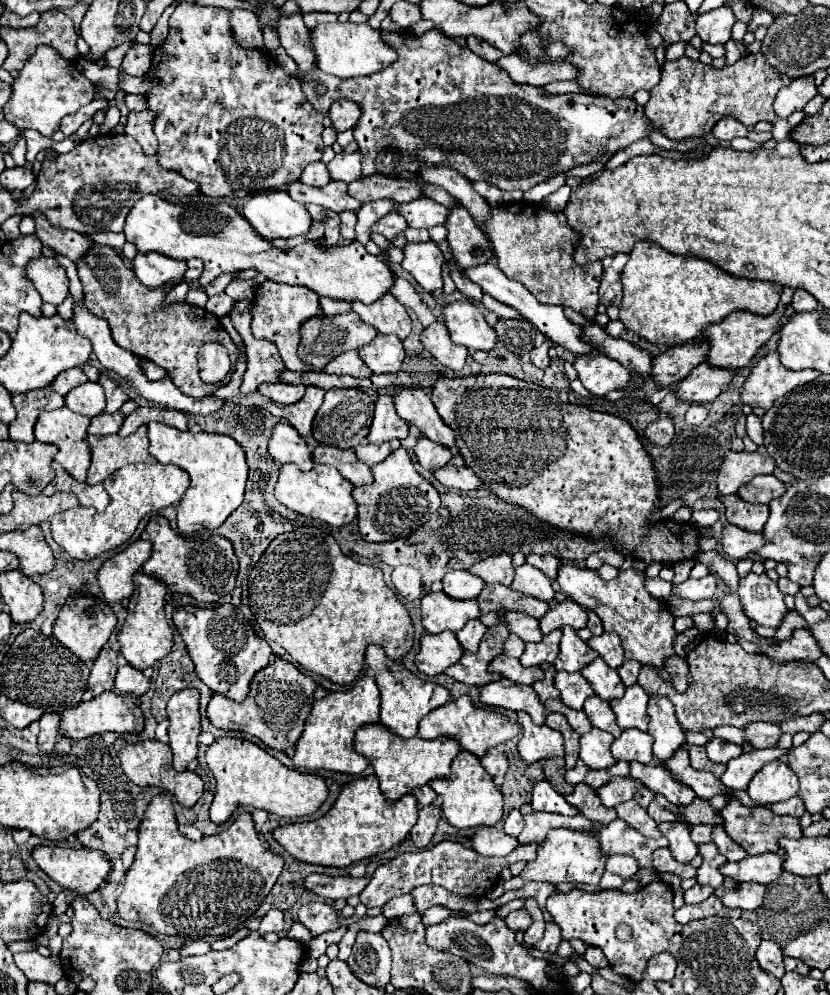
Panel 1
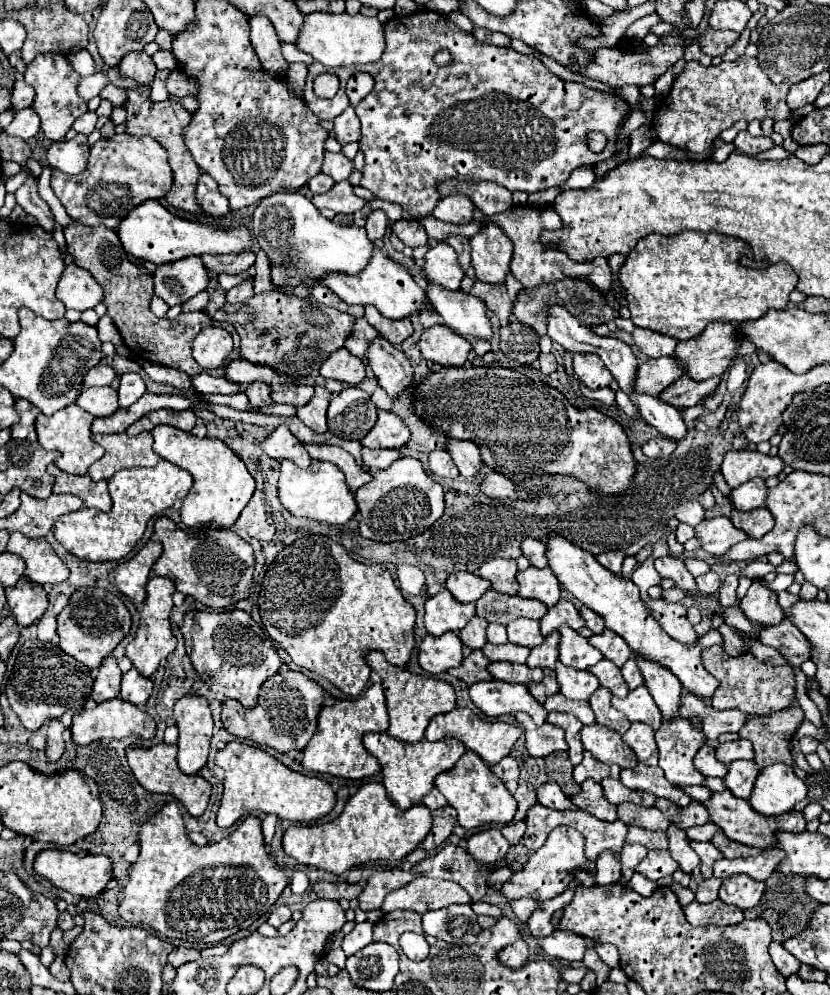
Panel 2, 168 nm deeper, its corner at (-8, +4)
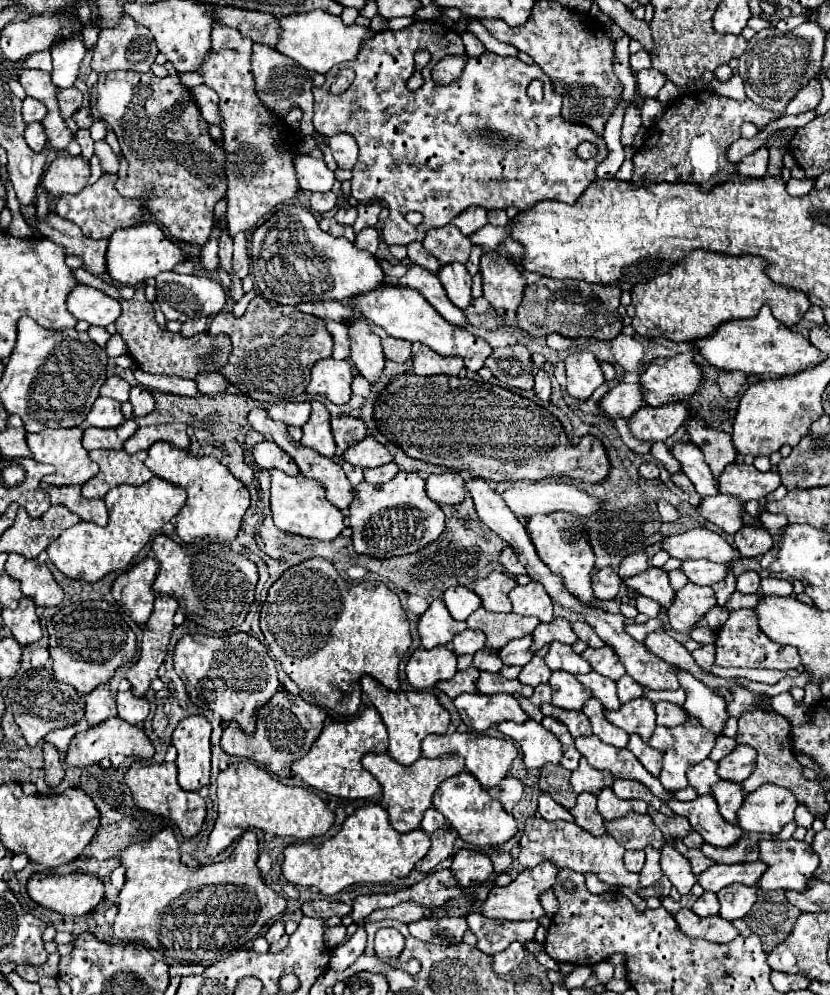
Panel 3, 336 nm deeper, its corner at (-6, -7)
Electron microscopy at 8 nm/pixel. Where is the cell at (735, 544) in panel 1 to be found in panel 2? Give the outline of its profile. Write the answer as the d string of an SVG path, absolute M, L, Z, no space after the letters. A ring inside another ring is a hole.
M726 516L706 518L694 530L700 540L700 548L710 554L724 554L724 550L730 550L734 544L748 538L746 534L740 534Z

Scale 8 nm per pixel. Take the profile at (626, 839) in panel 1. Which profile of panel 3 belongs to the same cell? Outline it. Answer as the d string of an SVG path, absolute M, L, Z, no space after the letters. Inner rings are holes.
M644 849L644 851L646 851L646 863L644 863L644 869L640 871L640 885L650 887L662 877L660 851L656 851L656 849Z

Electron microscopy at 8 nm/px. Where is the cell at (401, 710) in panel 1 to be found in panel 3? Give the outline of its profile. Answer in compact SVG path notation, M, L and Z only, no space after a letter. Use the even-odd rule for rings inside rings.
M364 675L362 677L362 691L368 695L370 703L378 709L382 715L382 721L390 735L388 755L396 759L402 765L412 765L422 753L420 743L430 733L446 733L450 725L450 713L440 705L438 697L432 691L390 691L382 683L378 683L374 677Z

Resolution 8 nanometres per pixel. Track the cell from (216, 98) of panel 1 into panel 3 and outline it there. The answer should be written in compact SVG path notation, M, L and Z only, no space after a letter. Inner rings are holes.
M220 21L214 23L212 33L212 49L206 53L206 61L198 73L204 83L212 87L218 97L218 109L222 121L218 127L222 129L222 149L226 151L226 201L228 201L228 231L234 237L240 231L248 231L260 223L264 215L268 215L276 205L286 203L296 197L298 175L294 169L294 161L302 155L300 141L292 137L290 127L280 123L280 115L266 109L256 95L254 77L250 69L250 53L252 53L250 37L242 37L238 29L230 29Z

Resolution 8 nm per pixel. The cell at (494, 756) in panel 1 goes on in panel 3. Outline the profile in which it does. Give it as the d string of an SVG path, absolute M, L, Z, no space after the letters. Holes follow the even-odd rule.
M504 777L504 779L500 781L500 785L492 787L488 793L490 793L492 799L500 801L502 805L514 805L514 803L520 801L522 789L524 789L524 787L522 787L520 779L516 779L516 777Z

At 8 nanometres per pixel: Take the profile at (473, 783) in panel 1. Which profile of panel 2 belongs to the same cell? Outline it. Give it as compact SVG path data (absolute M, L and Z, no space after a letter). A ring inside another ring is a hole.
M470 750L456 762L456 766L452 770L436 776L434 784L440 790L440 794L448 800L448 804L452 808L456 808L458 822L466 830L474 830L484 824L504 826L504 824L510 824L516 814L516 800L506 790L504 782L500 782L500 778L496 778L490 772L490 768L482 762L482 758Z

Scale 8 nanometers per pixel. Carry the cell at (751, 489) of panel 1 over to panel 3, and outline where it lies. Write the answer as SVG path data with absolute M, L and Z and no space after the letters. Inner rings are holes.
M722 493L714 497L704 497L698 509L706 521L716 523L718 527L724 529L724 533L734 535L742 527L744 503L738 501L736 497L726 497Z

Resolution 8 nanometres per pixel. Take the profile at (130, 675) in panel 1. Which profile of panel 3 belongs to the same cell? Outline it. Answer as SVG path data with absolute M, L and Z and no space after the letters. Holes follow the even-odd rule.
M132 689L118 693L116 705L118 705L118 717L132 723L132 725L140 725L148 715L148 699L134 697Z

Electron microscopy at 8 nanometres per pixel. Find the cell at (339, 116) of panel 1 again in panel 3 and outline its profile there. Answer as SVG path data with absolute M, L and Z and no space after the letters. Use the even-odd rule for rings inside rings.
M336 133L334 137L330 137L328 147L332 149L332 155L340 169L352 169L356 165L358 145L348 133Z

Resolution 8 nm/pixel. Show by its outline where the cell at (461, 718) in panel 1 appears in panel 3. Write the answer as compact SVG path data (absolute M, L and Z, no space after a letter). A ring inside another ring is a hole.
M452 731L452 733L446 733L446 735L430 735L430 737L426 737L422 741L422 755L424 757L434 759L434 757L452 755L452 753L464 757L466 769L486 789L498 785L506 777L506 773L508 773L514 757L518 755L518 751L516 751L516 747L514 747L514 743L510 739L494 739L494 737L480 735L480 733L458 733L458 731Z

